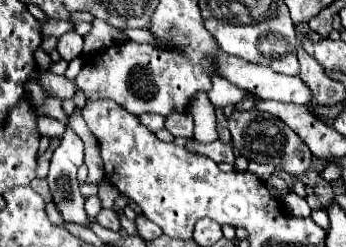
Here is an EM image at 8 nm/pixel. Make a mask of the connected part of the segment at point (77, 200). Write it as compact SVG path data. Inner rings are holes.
M67 125L61 143L53 153L47 183L63 219L87 227L89 217L83 209L85 197L79 193L79 181L77 181L77 169L81 165L83 165L83 141Z

